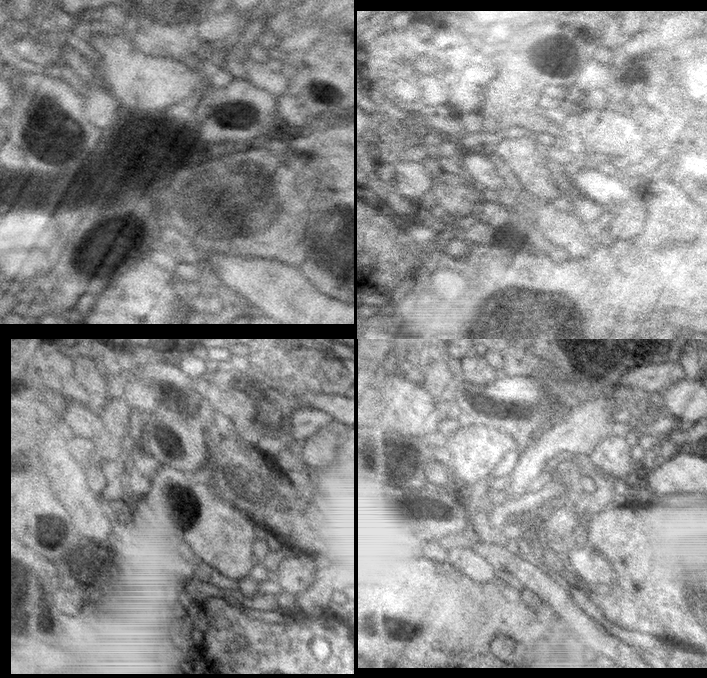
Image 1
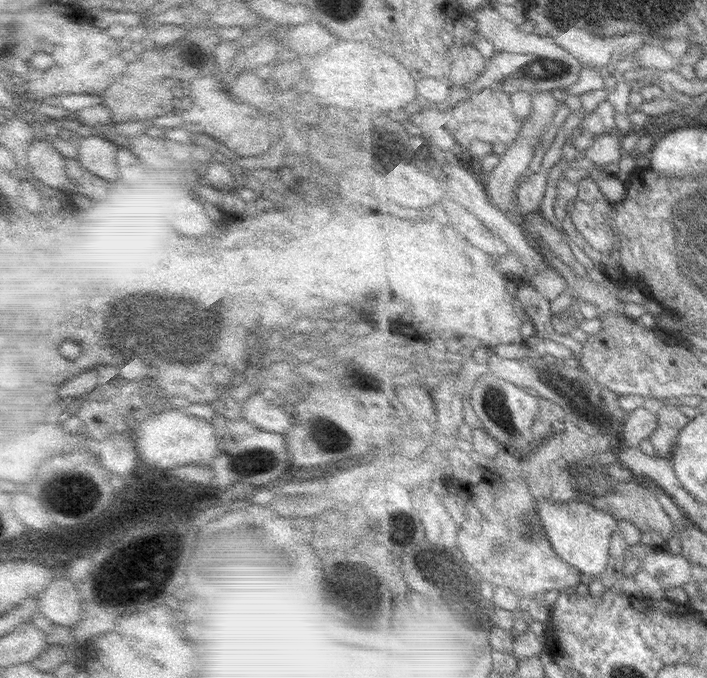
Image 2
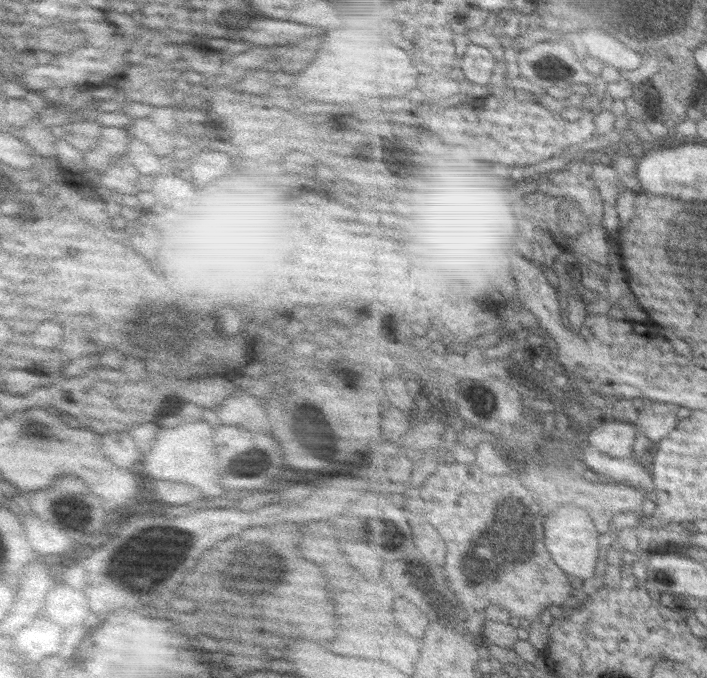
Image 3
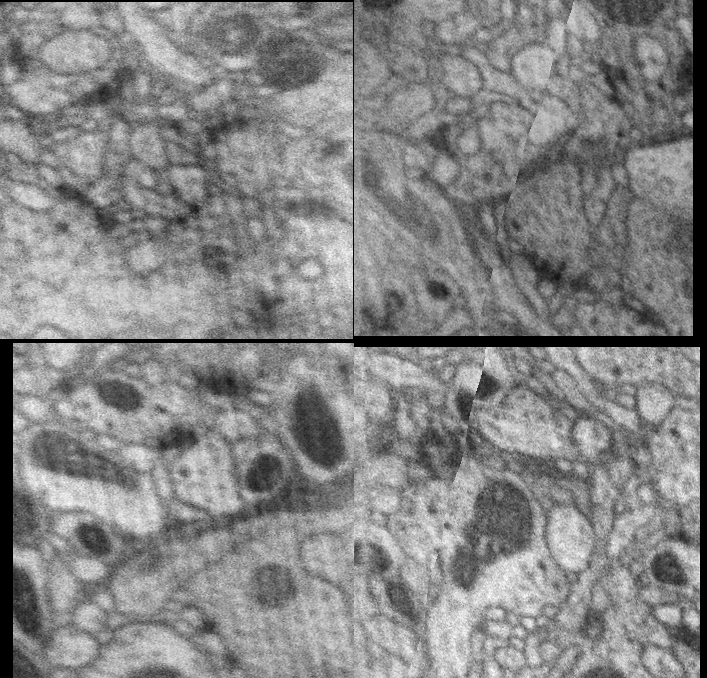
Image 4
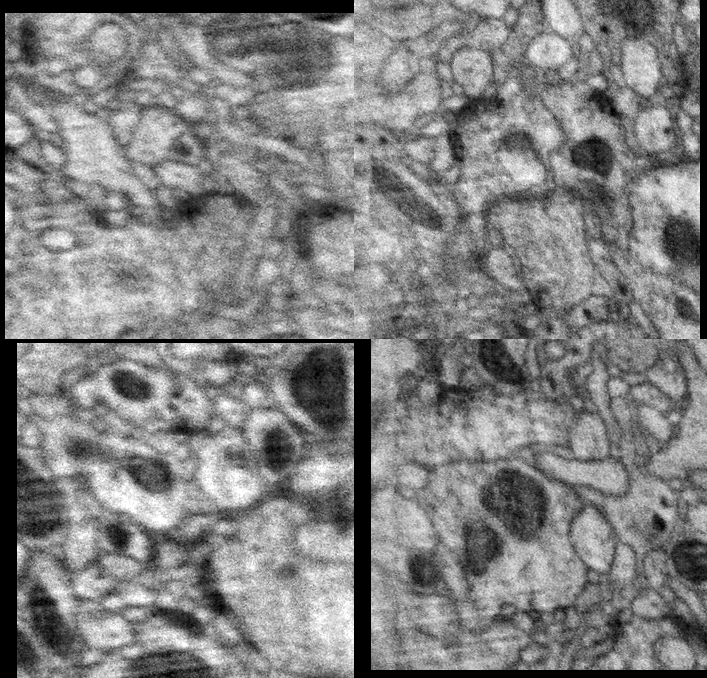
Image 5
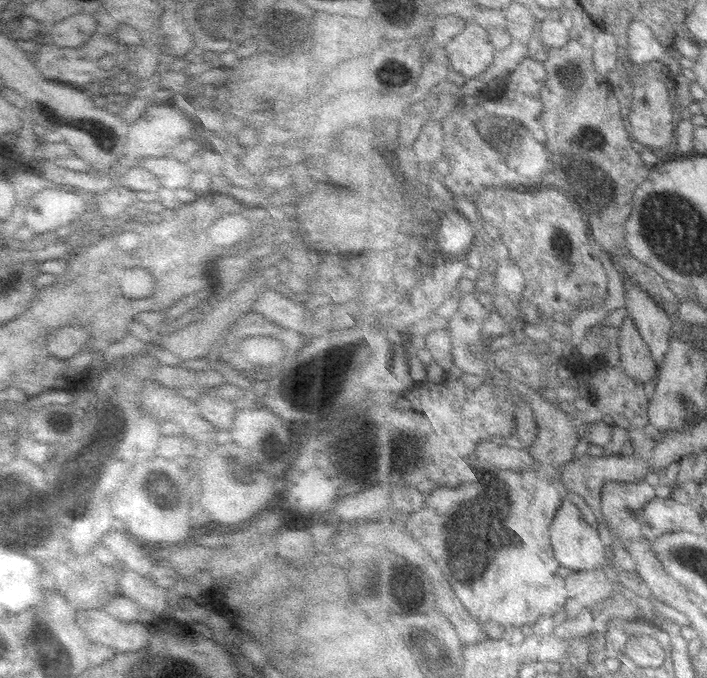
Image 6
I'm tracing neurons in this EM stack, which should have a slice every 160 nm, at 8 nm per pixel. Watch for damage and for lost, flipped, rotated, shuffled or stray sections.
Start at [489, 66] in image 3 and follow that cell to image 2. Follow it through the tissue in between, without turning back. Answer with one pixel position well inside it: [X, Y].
[467, 64]

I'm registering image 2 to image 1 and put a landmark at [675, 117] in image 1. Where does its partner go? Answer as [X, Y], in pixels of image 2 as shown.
[309, 113]

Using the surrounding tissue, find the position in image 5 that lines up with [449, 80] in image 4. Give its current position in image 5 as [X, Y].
[459, 70]

